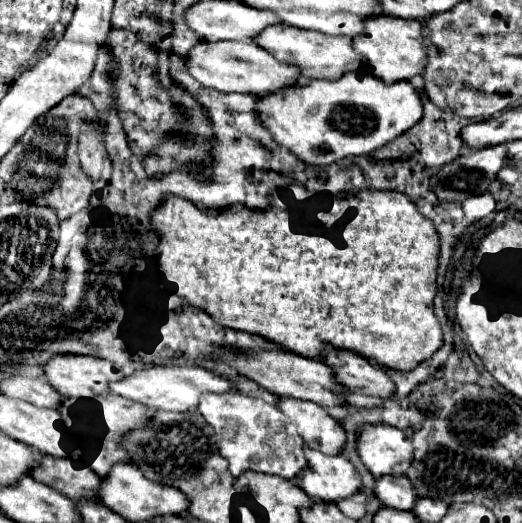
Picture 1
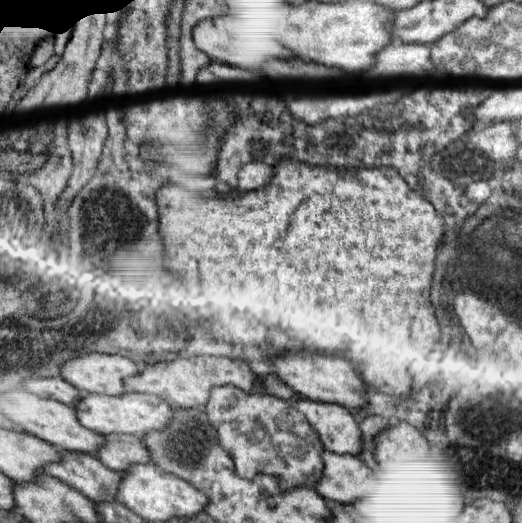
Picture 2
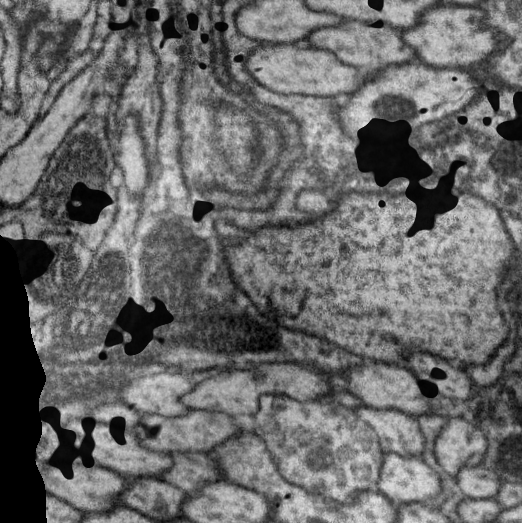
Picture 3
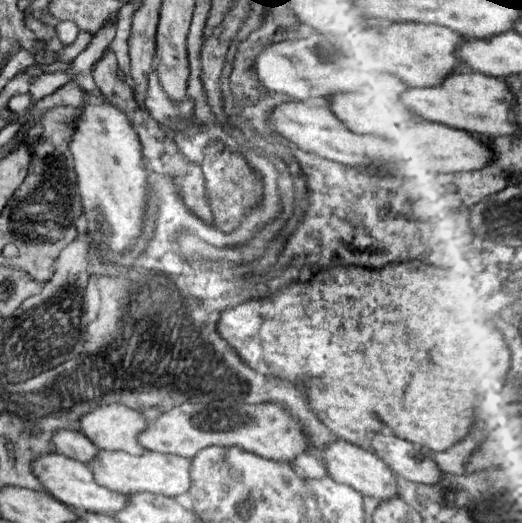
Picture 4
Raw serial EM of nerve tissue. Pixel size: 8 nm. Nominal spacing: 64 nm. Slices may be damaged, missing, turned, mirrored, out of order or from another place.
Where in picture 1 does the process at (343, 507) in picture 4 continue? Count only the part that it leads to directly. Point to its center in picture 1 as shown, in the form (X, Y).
(321, 433)

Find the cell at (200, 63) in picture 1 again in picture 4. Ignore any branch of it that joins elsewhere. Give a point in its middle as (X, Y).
(317, 131)

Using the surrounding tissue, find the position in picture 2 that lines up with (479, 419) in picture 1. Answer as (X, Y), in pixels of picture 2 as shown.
(486, 410)

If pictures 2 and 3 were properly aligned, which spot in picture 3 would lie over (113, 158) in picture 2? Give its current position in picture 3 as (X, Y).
(163, 192)

